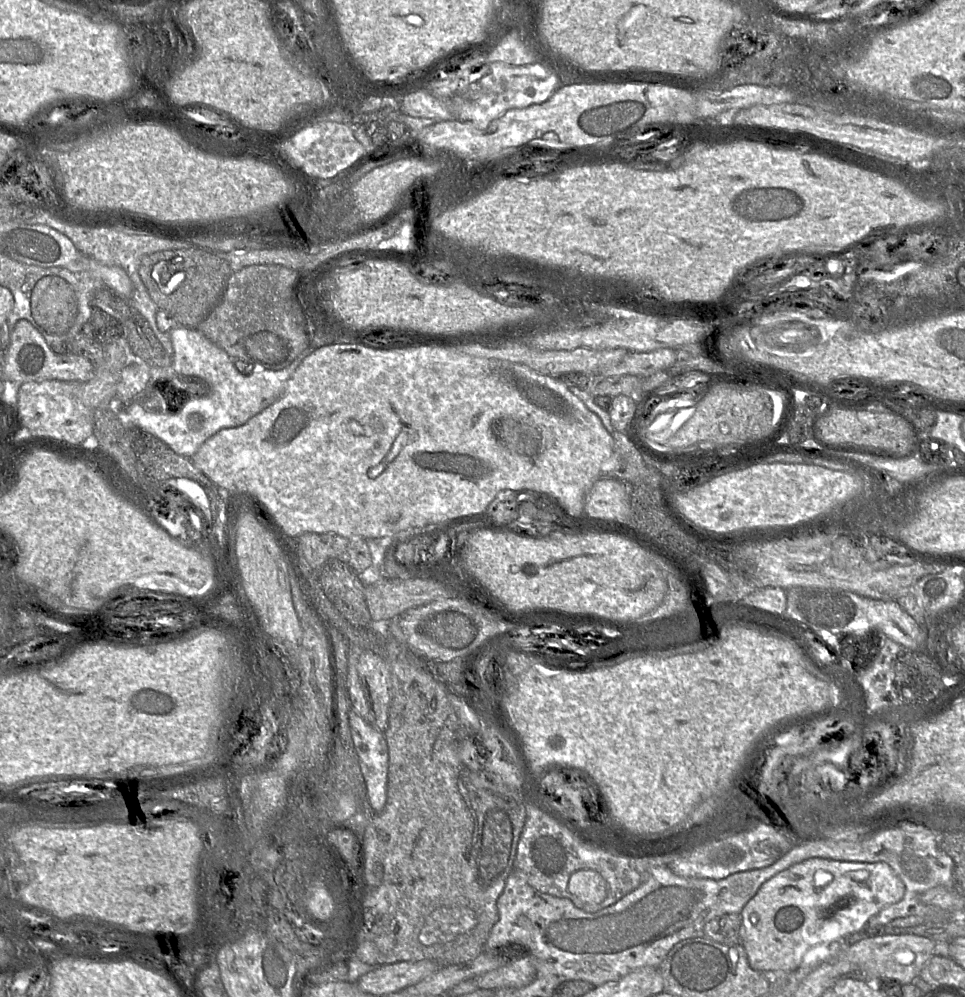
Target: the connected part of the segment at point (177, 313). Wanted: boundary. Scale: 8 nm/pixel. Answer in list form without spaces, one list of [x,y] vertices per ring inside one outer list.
[[[202,249],[159,251],[142,257],[139,275],[158,310],[172,315],[178,325],[196,327],[218,304],[232,274],[229,264]]]

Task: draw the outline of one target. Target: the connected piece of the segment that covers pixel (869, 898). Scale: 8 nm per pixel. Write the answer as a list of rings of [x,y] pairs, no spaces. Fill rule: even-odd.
[[[810,858],[794,864],[763,883],[743,907],[740,940],[750,967],[767,975],[799,968],[805,953],[813,946],[843,940],[867,931],[869,919],[883,908],[901,901],[905,885],[885,862],[848,862]]]

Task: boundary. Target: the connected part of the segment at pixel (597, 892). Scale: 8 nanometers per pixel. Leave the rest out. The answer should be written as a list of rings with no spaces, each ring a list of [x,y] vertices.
[[[578,870],[568,881],[568,890],[587,904],[599,904],[607,896],[607,883],[594,870]]]

